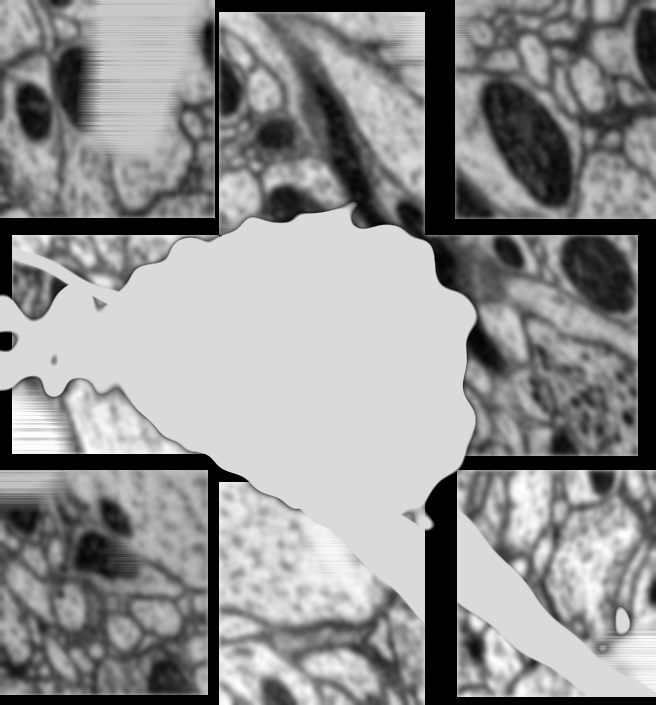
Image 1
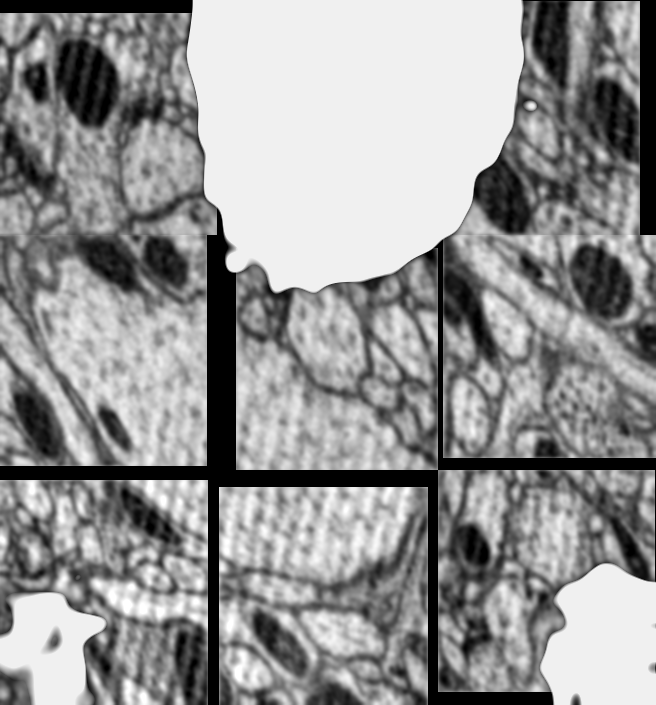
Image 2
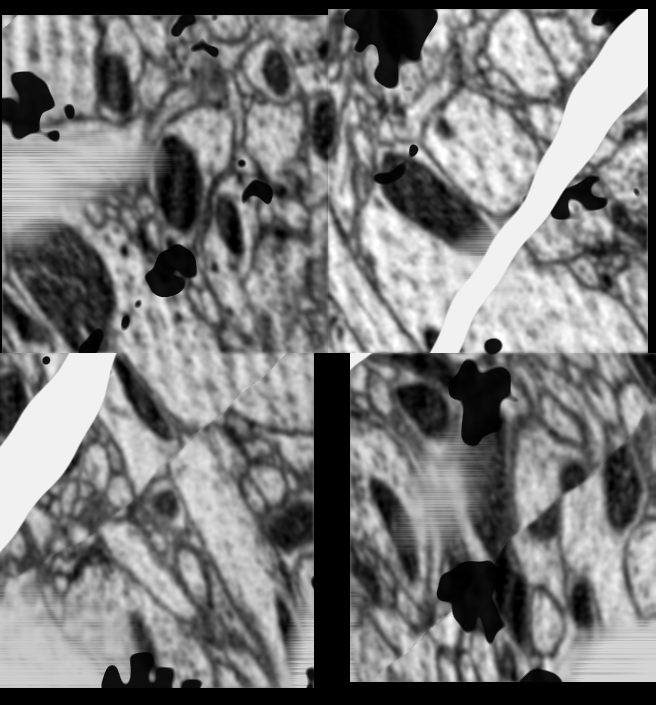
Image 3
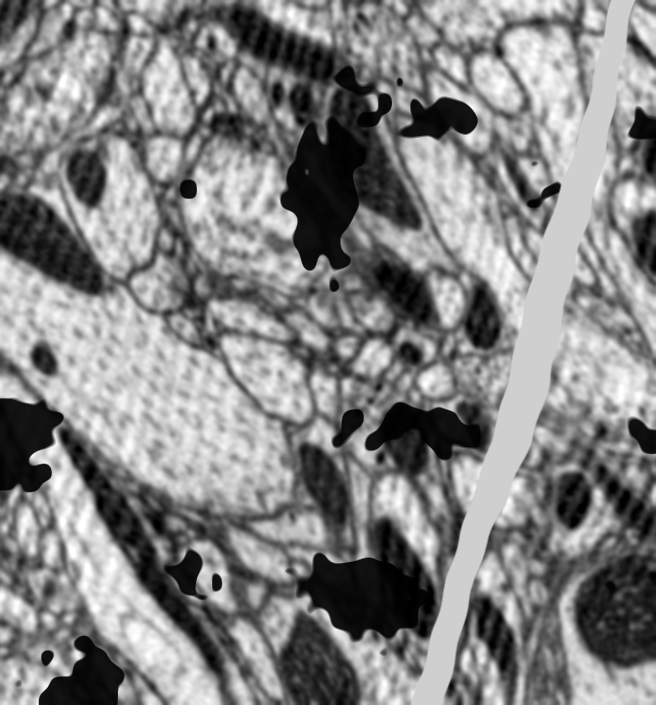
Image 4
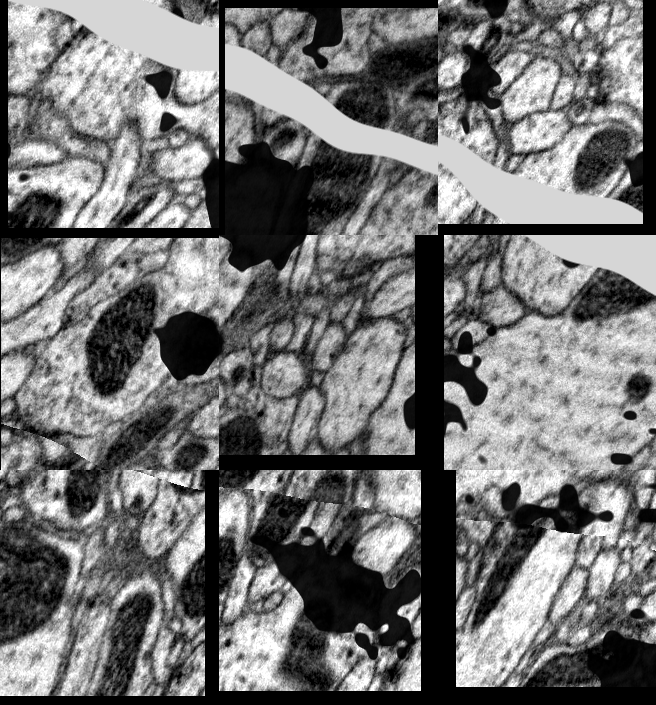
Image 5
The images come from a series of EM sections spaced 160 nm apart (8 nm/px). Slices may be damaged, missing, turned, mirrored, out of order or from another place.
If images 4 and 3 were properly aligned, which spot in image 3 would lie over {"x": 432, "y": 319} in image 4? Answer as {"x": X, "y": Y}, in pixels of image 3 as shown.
{"x": 519, "y": 627}

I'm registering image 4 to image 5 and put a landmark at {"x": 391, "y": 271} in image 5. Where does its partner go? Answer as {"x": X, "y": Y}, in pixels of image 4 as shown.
{"x": 230, "y": 286}

